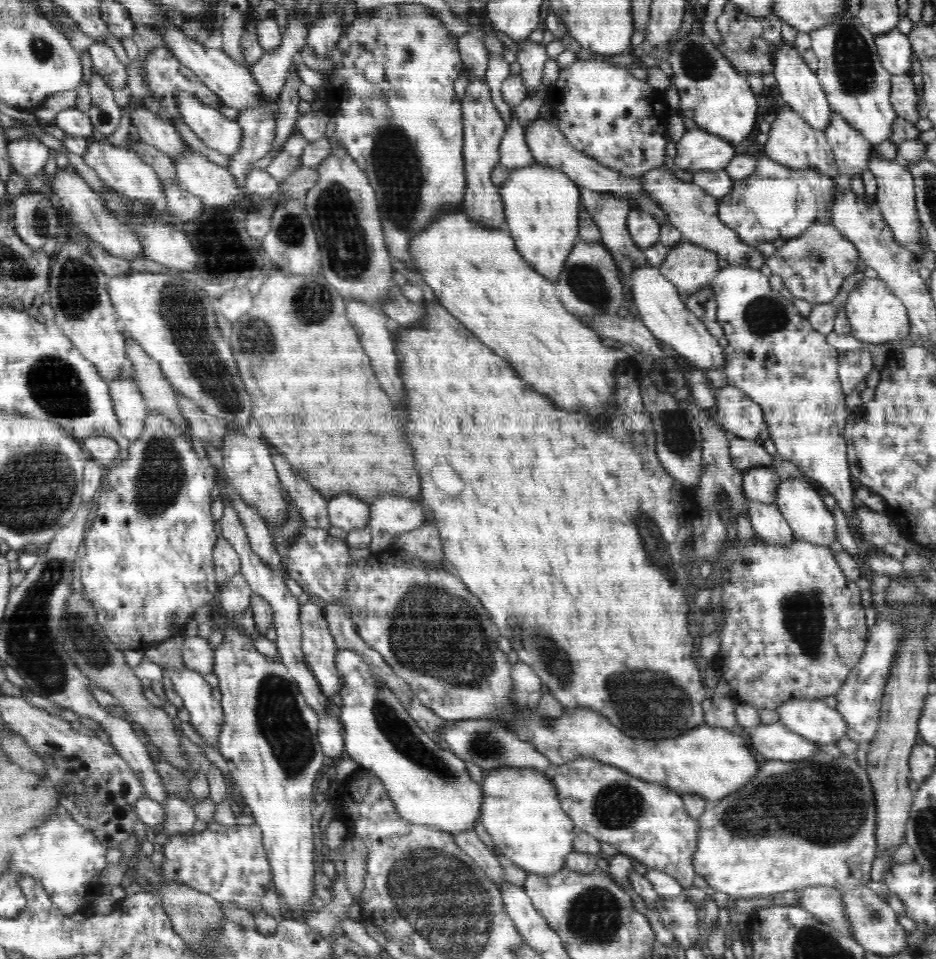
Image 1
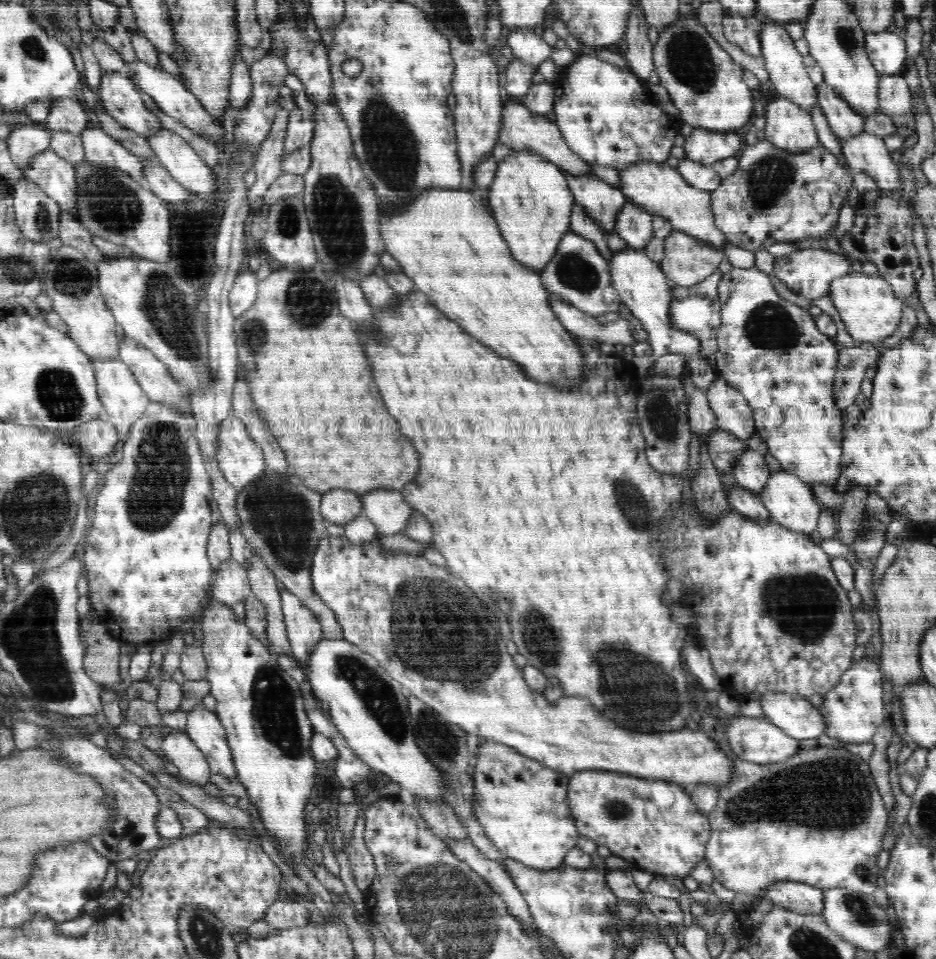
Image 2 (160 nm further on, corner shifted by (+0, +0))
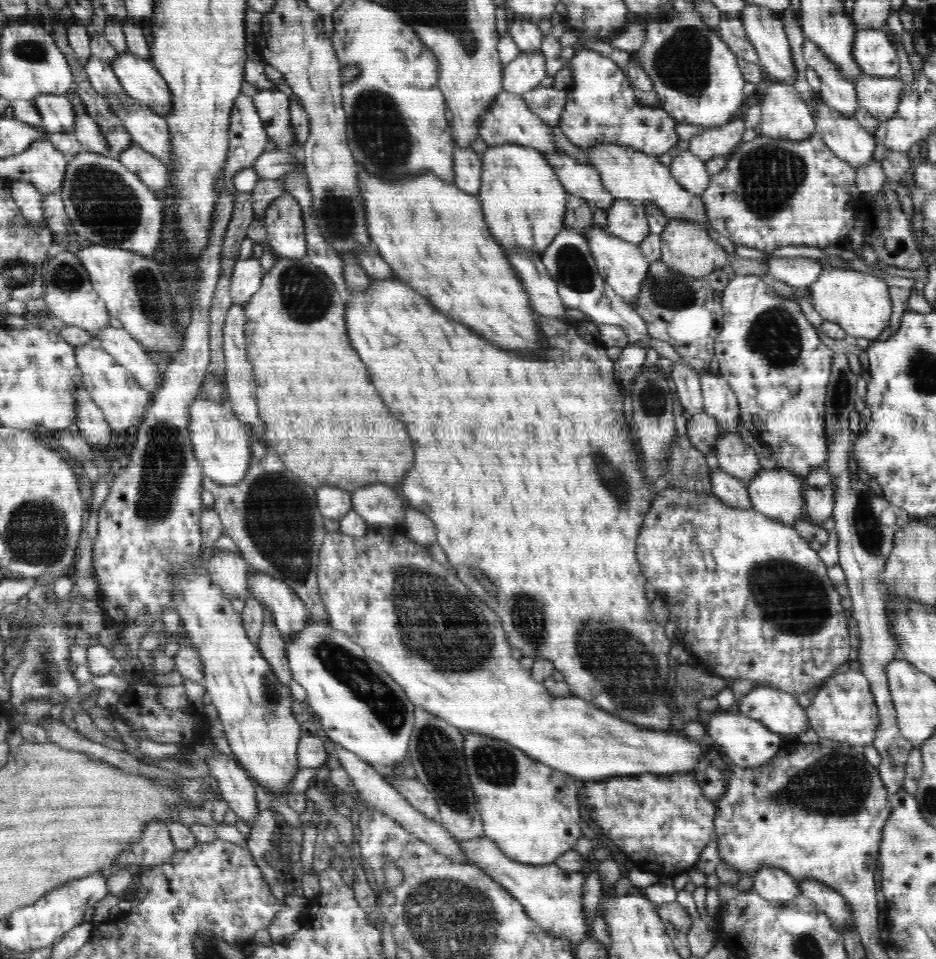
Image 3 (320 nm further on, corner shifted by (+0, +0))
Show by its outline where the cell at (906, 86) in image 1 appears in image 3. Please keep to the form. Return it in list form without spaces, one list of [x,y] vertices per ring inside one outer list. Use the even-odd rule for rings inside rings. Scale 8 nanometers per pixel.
[[[860,75],[854,85],[859,106],[874,118],[887,121],[895,115],[904,86],[899,76]]]

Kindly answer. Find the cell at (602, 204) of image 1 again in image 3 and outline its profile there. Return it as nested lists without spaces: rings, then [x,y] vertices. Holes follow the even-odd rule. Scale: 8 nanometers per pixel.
[[[564,151],[545,152],[543,155],[570,195],[584,199],[593,209],[607,211],[614,204],[616,199],[602,187],[600,175],[593,166],[576,161]]]

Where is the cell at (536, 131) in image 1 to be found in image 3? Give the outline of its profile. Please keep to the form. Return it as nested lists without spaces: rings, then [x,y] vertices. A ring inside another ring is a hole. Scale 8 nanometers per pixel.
[[[503,90],[492,102],[488,112],[479,120],[479,138],[490,146],[517,144],[532,147],[541,153],[560,151],[556,148],[551,127],[528,108],[523,95]]]

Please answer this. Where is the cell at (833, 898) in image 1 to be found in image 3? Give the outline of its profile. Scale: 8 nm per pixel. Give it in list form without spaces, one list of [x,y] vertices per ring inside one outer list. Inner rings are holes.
[[[760,865],[754,877],[753,888],[770,902],[785,903],[801,895],[797,881],[786,871]]]

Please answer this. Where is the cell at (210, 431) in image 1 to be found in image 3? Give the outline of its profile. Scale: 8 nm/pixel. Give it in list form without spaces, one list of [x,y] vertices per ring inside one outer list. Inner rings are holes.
[[[102,328],[98,332],[97,340],[102,349],[111,354],[125,366],[136,382],[147,390],[153,392],[161,387],[162,380],[156,363],[148,357],[144,345],[132,337],[124,329]]]

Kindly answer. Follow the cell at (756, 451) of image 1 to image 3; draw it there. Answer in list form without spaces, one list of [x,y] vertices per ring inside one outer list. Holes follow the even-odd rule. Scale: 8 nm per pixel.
[[[706,412],[687,416],[687,434],[692,446],[706,454],[715,450],[715,442],[721,434],[716,417]]]

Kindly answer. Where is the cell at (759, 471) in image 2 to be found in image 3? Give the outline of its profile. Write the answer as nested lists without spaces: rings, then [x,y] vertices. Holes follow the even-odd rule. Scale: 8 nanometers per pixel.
[[[726,431],[715,442],[719,469],[745,482],[754,478],[762,468],[759,457],[738,432]]]

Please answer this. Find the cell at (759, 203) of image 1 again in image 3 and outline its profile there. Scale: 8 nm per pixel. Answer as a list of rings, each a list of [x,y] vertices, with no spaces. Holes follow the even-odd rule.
[[[816,133],[810,136],[810,138],[799,141],[777,139],[759,134],[753,140],[742,141],[727,156],[726,168],[718,172],[718,174],[711,175],[708,188],[702,192],[701,196],[711,227],[717,233],[727,237],[735,244],[742,244],[750,248],[762,250],[764,253],[772,254],[780,246],[817,246],[819,249],[824,249],[830,246],[830,244],[840,242],[842,238],[849,238],[850,232],[852,232],[854,223],[856,222],[855,214],[857,214],[857,205],[858,201],[862,198],[862,193],[857,188],[856,168],[845,160],[838,158]]]

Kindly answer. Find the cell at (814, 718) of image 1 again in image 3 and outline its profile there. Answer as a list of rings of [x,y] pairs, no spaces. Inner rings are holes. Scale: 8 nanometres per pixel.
[[[770,686],[754,687],[740,697],[734,710],[791,740],[810,728],[797,698]]]

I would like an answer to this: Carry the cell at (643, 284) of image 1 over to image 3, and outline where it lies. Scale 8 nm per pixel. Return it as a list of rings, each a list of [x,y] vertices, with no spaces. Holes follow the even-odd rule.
[[[598,225],[592,226],[588,232],[582,235],[588,243],[592,259],[595,261],[598,274],[619,294],[626,302],[634,302],[637,299],[640,287],[646,280],[650,261],[644,257],[638,244],[626,242],[623,239],[611,235]]]

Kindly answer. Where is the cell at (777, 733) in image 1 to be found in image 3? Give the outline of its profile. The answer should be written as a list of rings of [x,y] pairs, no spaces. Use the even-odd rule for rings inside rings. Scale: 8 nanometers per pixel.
[[[730,710],[728,712],[716,712],[718,716],[710,716],[707,734],[712,739],[712,744],[717,745],[727,754],[729,760],[740,767],[750,768],[763,765],[780,752],[784,740],[780,734],[774,733],[762,722],[752,720],[741,713]]]

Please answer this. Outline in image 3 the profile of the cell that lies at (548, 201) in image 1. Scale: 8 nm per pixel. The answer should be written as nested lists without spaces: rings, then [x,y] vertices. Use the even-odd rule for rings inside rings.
[[[503,144],[487,146],[480,154],[481,184],[476,195],[482,203],[484,221],[503,249],[522,249],[541,254],[565,228],[566,202],[570,194],[546,162],[543,153],[529,146]]]

